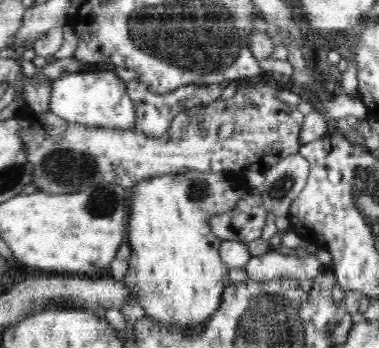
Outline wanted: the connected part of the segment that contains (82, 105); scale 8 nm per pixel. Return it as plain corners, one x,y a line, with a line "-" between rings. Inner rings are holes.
85,69
65,73
52,81
49,111
69,123
95,128
131,129
137,121
135,104
127,94
128,83
110,70

